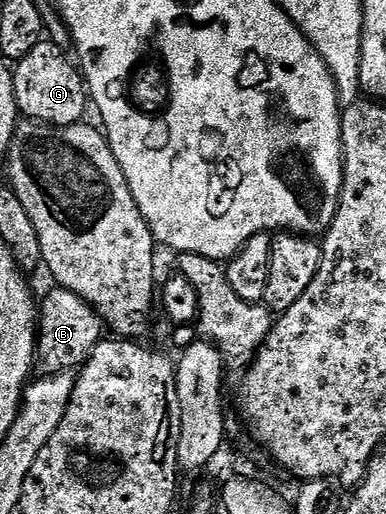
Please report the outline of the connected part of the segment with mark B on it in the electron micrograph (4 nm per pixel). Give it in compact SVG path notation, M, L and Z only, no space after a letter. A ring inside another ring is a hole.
M51 287L37 305L37 369L40 374L78 370L100 341L104 340L105 326L95 309L73 291Z

